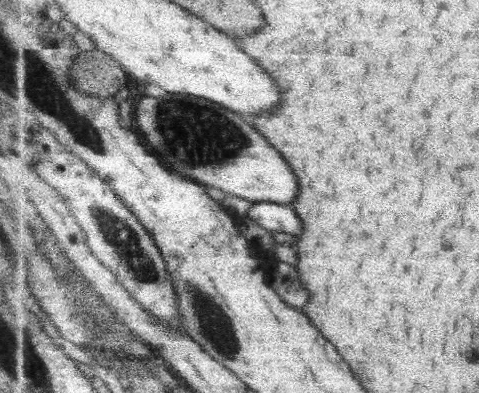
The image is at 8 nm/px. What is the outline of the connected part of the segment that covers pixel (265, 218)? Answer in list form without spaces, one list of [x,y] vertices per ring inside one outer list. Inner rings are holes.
[[[271,202],[253,203],[246,216],[272,232],[297,235],[303,232],[304,222],[292,205]]]

